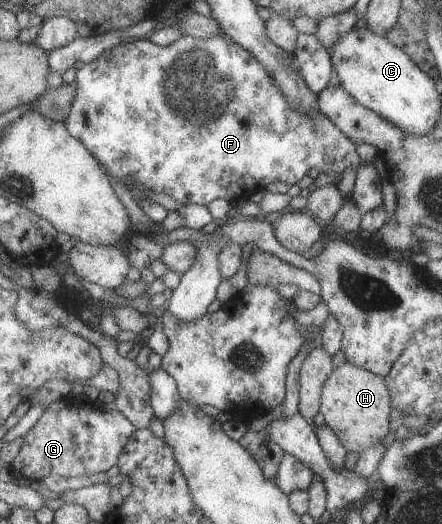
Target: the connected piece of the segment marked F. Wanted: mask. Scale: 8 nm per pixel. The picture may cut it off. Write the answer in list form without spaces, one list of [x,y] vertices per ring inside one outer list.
[[[222,31],[204,39],[182,35],[166,47],[157,46],[152,43],[150,38],[129,40],[127,43],[122,43],[102,52],[93,62],[84,64],[84,67],[76,72],[76,81],[75,100],[65,124],[74,137],[87,145],[87,148],[99,159],[99,162],[104,165],[114,179],[124,183],[123,181],[126,181],[128,175],[134,175],[136,181],[144,185],[145,191],[143,194],[145,196],[140,194],[137,189],[128,187],[133,196],[138,195],[138,203],[141,199],[147,197],[148,191],[169,195],[174,201],[178,201],[182,205],[198,204],[199,206],[206,206],[207,203],[218,198],[234,203],[237,200],[250,199],[253,194],[258,190],[264,190],[266,185],[272,183],[272,181],[284,181],[290,186],[294,185],[306,175],[311,167],[317,169],[319,173],[323,172],[331,175],[342,173],[350,165],[357,168],[361,162],[354,150],[355,144],[352,143],[351,139],[348,139],[325,115],[318,111],[301,114],[289,106],[283,94],[274,87],[273,81],[261,64]]]

